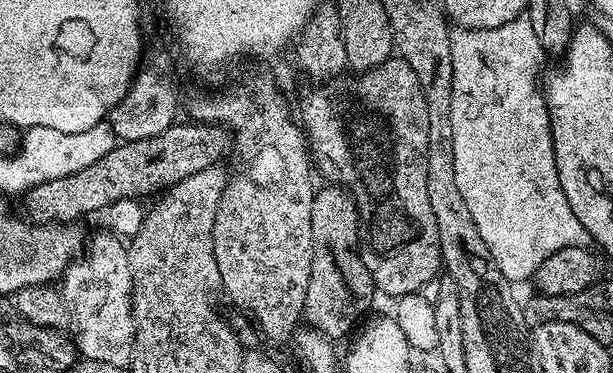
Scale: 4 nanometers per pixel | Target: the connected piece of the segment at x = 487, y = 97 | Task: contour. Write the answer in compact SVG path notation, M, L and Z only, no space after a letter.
M526 18L506 22L506 26L493 28L462 28L452 33L452 65L454 66L454 82L452 83L452 101L450 102L450 122L454 126L454 179L458 182L458 194L466 202L466 210L470 210L470 218L474 218L474 226L482 234L486 246L490 250L492 260L502 270L502 274L513 282L535 277L538 266L544 259L566 246L585 246L589 243L588 231L574 218L574 210L570 210L570 202L566 202L566 194L562 192L562 182L558 178L558 166L552 141L552 119L548 117L548 103L544 101L541 85L536 85L536 75L540 72L540 63L546 59L544 47L540 45L538 34L534 34L534 26Z

